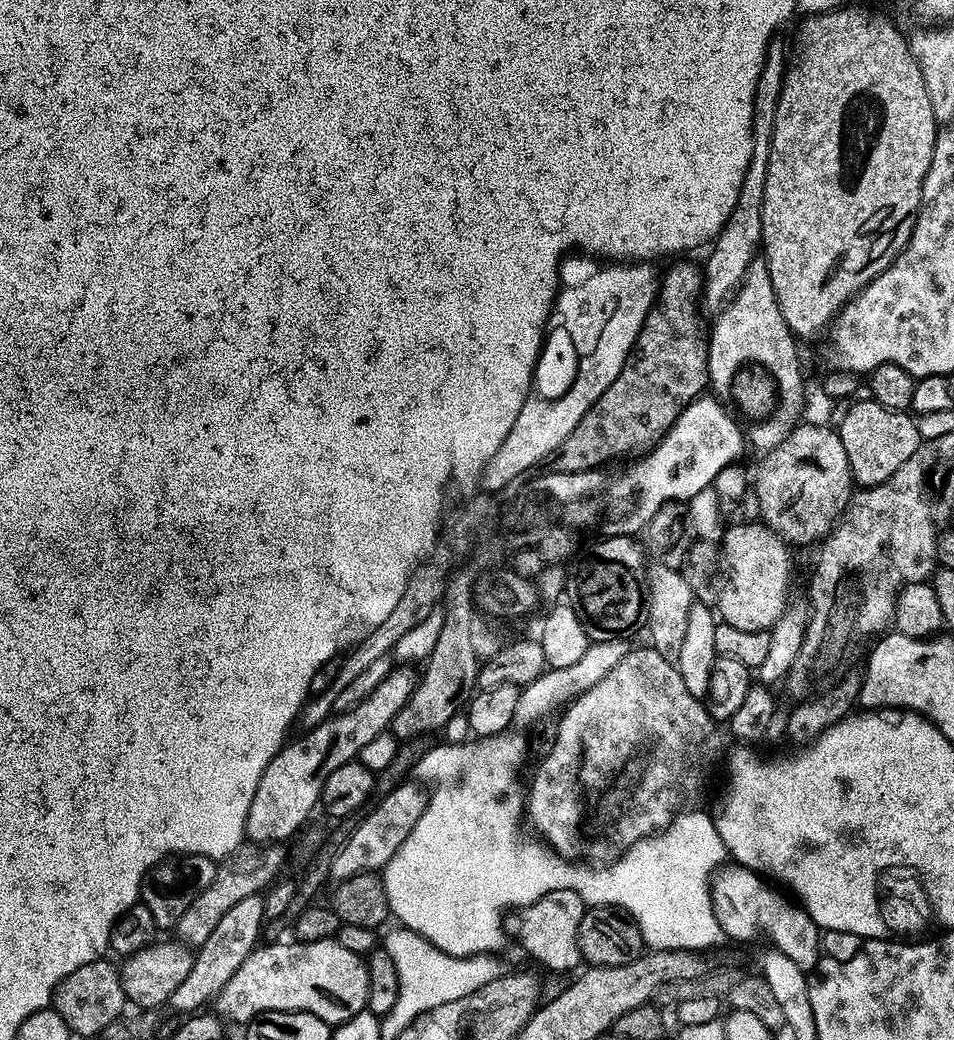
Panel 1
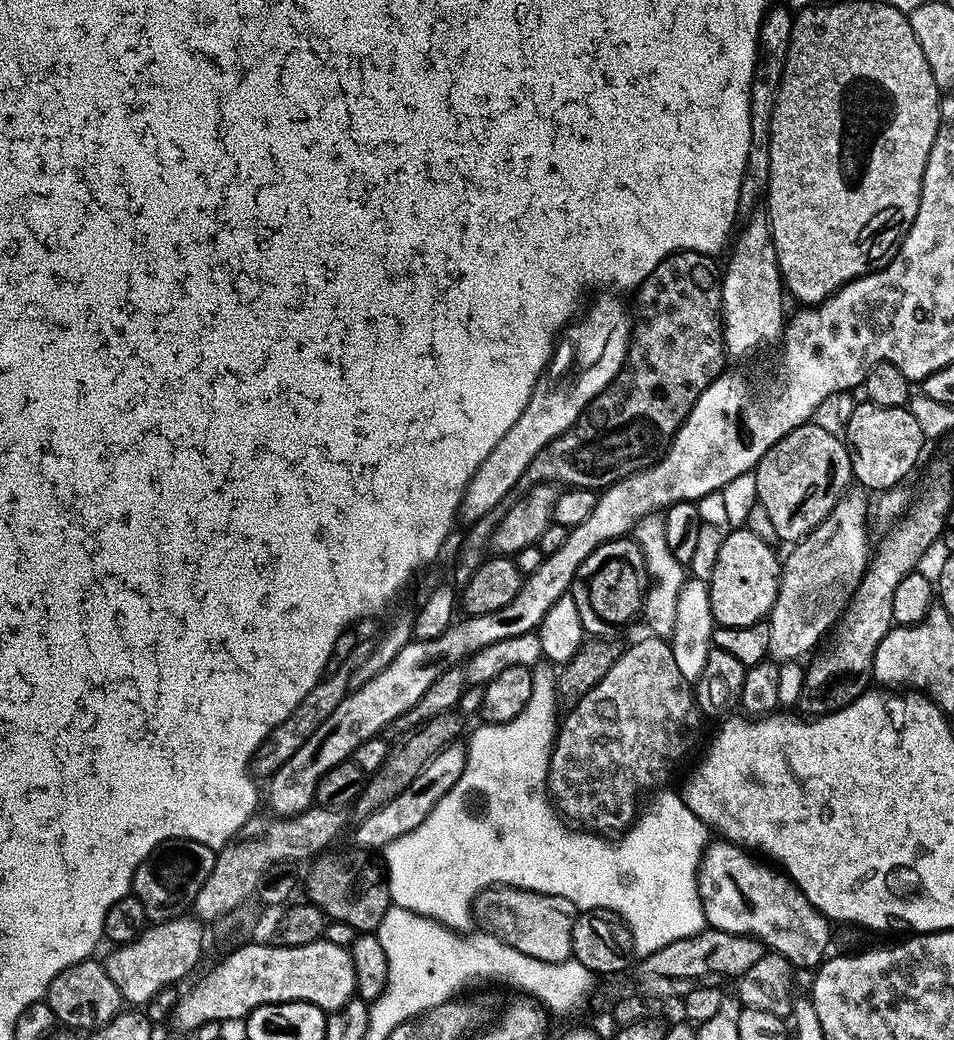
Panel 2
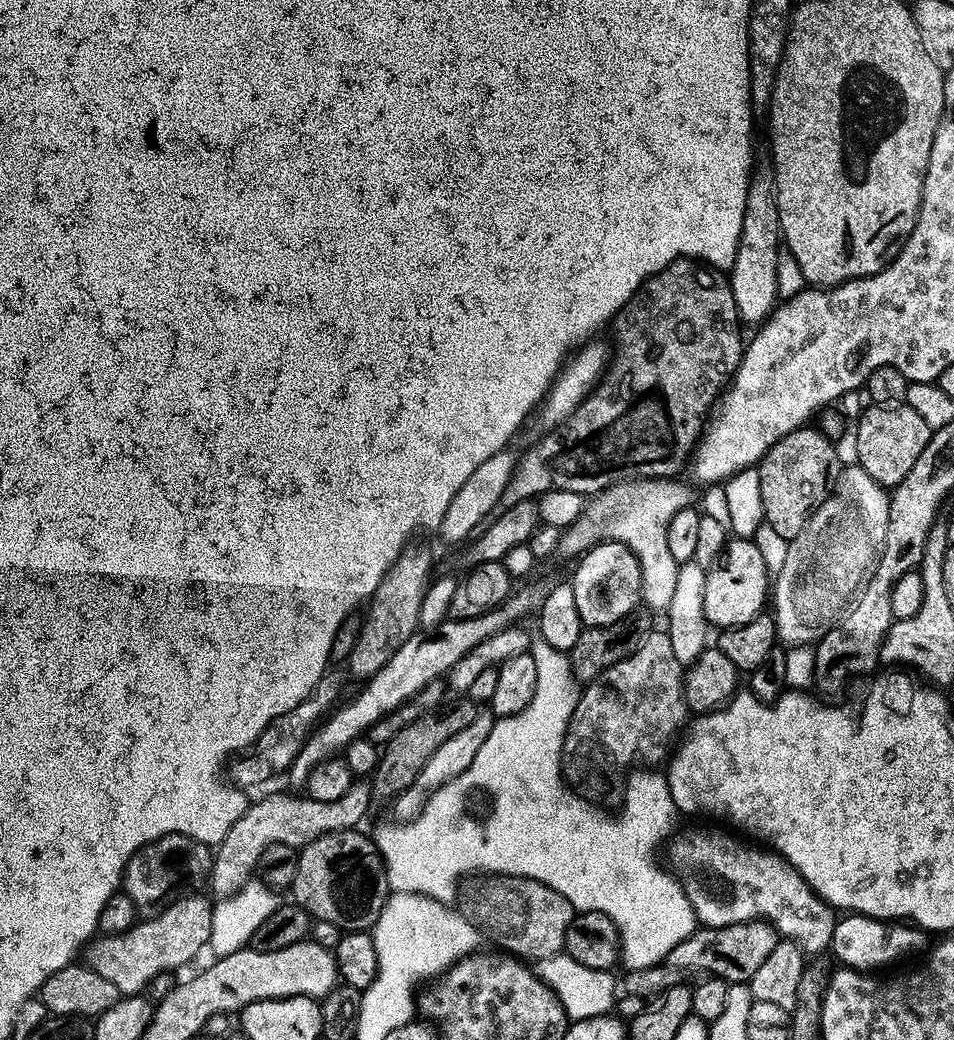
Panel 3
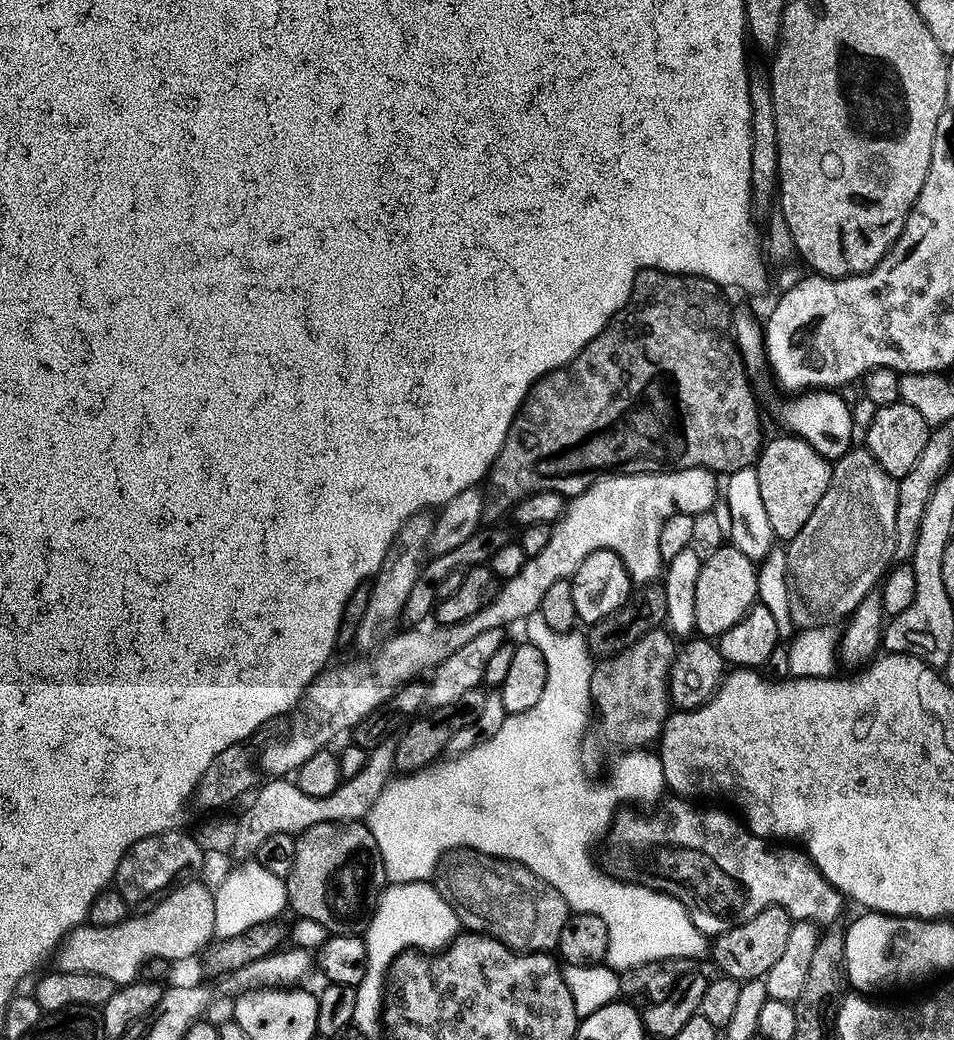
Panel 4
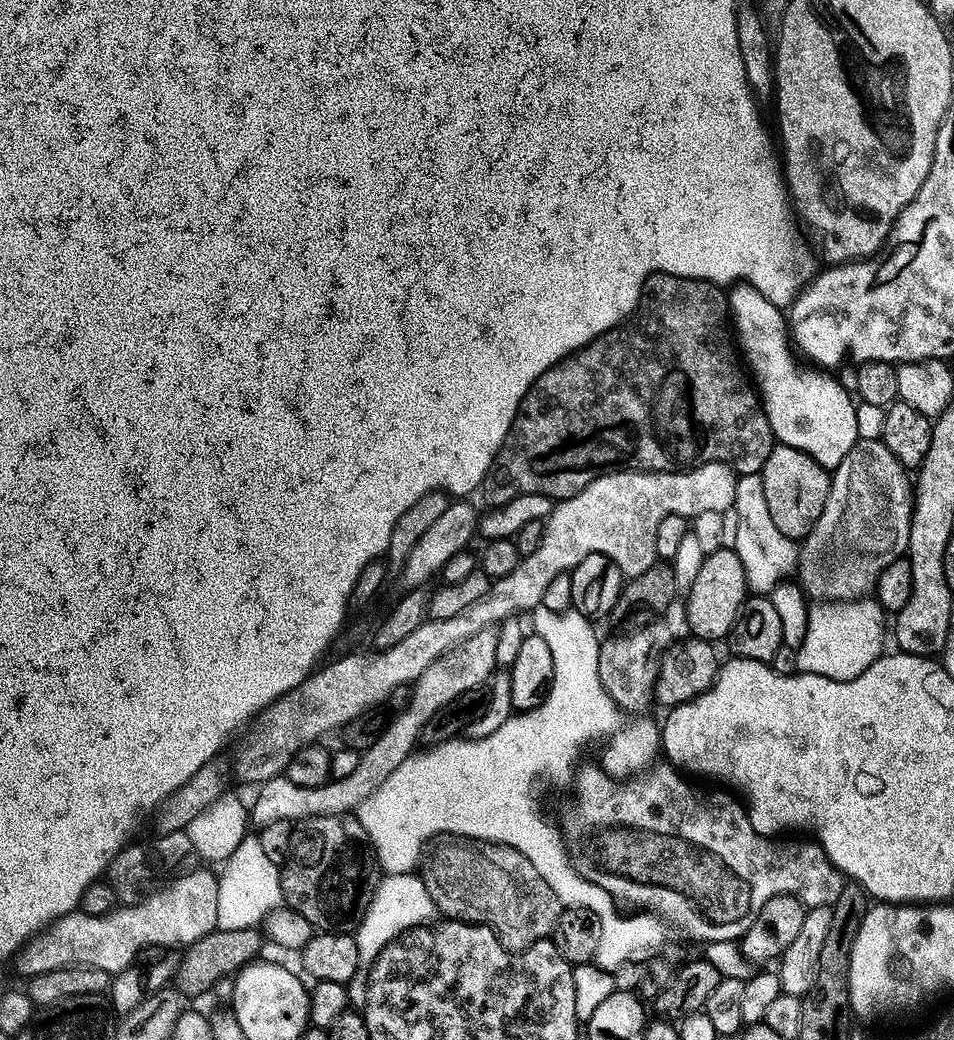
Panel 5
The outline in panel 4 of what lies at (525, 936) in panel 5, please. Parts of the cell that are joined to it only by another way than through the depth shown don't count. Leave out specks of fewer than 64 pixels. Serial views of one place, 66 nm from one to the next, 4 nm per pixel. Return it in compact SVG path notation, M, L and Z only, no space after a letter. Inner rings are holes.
M479 854L457 856L460 857L453 864L445 863L439 869L434 883L442 898L446 898L446 902L456 911L456 917L467 931L492 936L513 952L551 953L555 949L558 938L562 938L562 926L566 926L570 909L566 898L562 898L562 894L558 894L554 886L538 878L538 874L534 874L526 866L515 864L512 860Z

